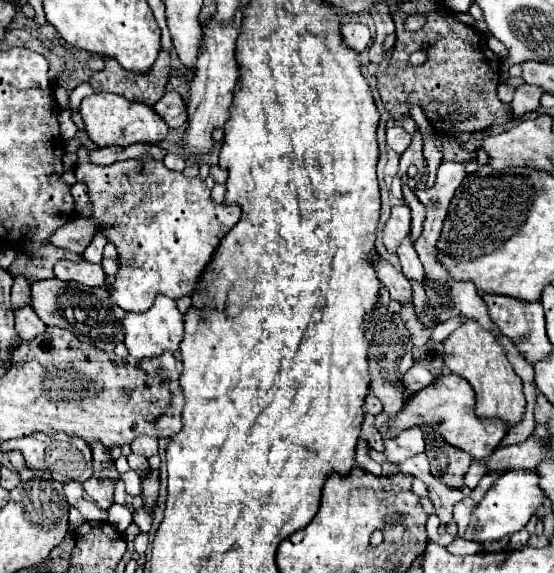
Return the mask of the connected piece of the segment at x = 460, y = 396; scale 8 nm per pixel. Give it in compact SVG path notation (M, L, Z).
M456 374L436 376L432 380L432 384L428 384L426 388L422 388L414 396L410 396L410 402L406 402L404 408L396 414L396 418L392 418L388 424L390 424L390 430L386 434L388 438L396 438L402 430L418 426L418 428L422 428L424 436L440 436L444 442L448 442L450 446L454 446L458 450L468 452L472 458L490 456L508 432L508 424L502 420L496 420L496 418L478 420L476 418L472 386L468 384L468 380L464 380Z

